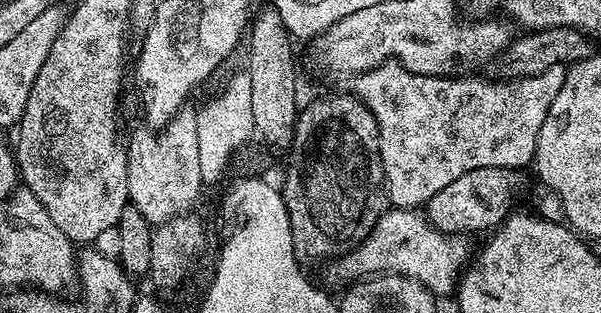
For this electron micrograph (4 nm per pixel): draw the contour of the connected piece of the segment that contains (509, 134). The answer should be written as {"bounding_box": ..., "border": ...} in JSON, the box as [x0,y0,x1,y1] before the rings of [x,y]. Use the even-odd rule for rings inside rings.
{"bounding_box":[354,62,568,209],"border":[[[395,62],[379,64],[377,68],[371,68],[368,72],[360,73],[354,80],[354,84],[356,84],[354,92],[374,114],[374,118],[378,122],[387,203],[394,208],[419,209],[421,206],[427,205],[428,200],[434,198],[434,194],[438,194],[438,190],[442,190],[442,186],[450,186],[450,182],[454,182],[454,178],[462,178],[462,174],[466,174],[470,170],[478,170],[482,166],[527,169],[527,164],[529,167],[536,158],[538,130],[542,130],[542,122],[546,122],[546,114],[550,110],[550,105],[554,103],[554,98],[558,98],[558,90],[562,90],[562,82],[566,82],[567,73],[568,68],[559,64],[558,66],[550,66],[550,70],[542,70],[542,74],[534,74],[517,80],[501,79],[501,84],[496,80],[479,80],[476,76],[460,76],[457,80],[452,80],[453,78],[448,76],[423,76],[422,74],[414,74]]]}

